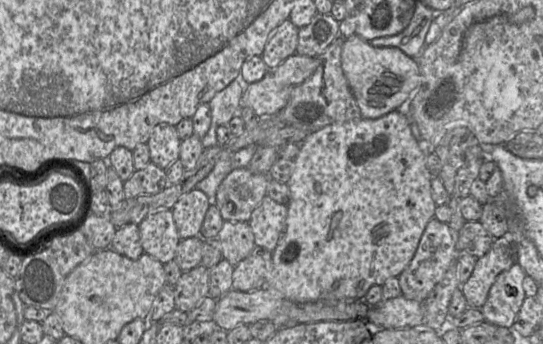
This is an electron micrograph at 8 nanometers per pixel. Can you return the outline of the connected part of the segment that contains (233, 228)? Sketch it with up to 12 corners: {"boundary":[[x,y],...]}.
{"boundary":[[225,221],[217,235],[233,266],[255,248],[248,222]]}

